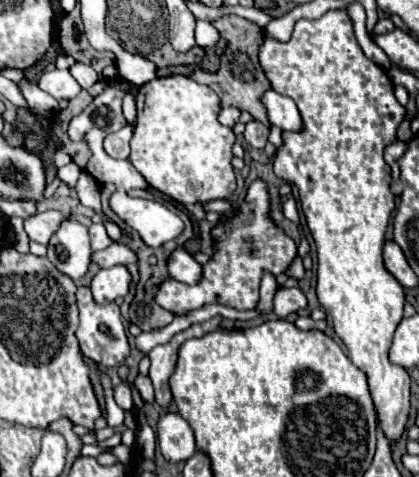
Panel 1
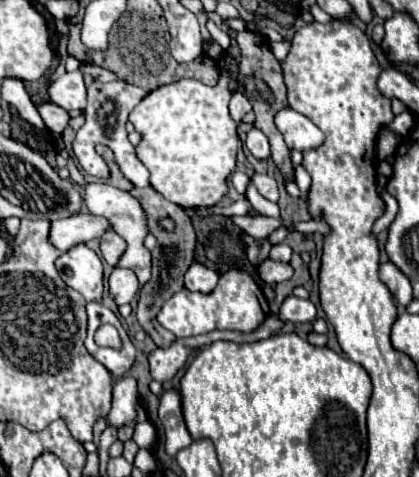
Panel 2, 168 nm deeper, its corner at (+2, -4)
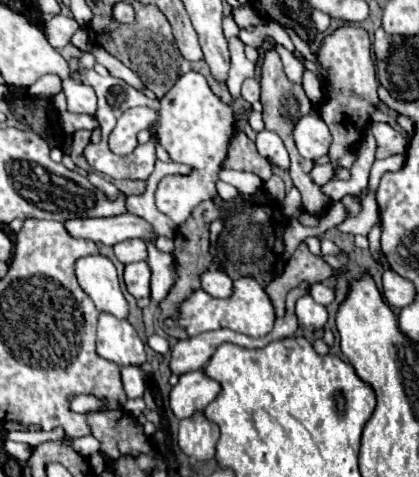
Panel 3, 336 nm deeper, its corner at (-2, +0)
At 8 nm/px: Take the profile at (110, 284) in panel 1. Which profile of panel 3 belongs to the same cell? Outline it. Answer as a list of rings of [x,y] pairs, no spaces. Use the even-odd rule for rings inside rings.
[[[134,262],[128,264],[124,270],[124,280],[126,288],[134,298],[144,298],[150,296],[150,266],[148,262]]]

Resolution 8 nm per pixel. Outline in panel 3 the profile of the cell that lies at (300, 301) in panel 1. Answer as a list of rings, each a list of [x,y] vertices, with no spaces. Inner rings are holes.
[[[302,296],[296,302],[296,316],[300,320],[300,326],[306,330],[322,330],[328,322],[326,308],[316,304],[312,296]]]

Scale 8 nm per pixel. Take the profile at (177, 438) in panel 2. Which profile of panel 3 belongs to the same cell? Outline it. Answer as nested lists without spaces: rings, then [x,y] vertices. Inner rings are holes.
[[[204,370],[180,376],[180,382],[170,392],[170,406],[178,418],[202,412],[220,392],[220,384],[204,374]]]

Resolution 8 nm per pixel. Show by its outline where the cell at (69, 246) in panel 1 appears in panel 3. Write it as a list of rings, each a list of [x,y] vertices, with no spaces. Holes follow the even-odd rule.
[[[86,256],[76,262],[76,276],[82,290],[94,300],[100,312],[108,312],[120,320],[128,318],[128,302],[120,290],[114,264],[102,256]]]

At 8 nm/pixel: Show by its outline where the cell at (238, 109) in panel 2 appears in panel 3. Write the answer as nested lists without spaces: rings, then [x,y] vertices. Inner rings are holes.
[[[246,78],[242,84],[242,98],[248,102],[256,102],[260,98],[260,82],[256,78]]]

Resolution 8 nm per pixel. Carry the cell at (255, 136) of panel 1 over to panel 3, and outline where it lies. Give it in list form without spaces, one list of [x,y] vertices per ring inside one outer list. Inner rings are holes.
[[[270,130],[258,132],[258,136],[256,136],[256,148],[258,148],[260,156],[266,158],[272,166],[280,166],[284,170],[290,168],[288,152],[286,152],[284,142],[280,140],[280,136],[276,132],[270,132]]]

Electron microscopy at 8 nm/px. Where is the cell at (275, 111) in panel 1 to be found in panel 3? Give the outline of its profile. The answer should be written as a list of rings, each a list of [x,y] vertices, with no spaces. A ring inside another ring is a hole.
[[[312,114],[300,118],[294,126],[294,140],[298,146],[298,152],[308,160],[318,160],[328,154],[328,148],[332,144],[332,134],[324,120],[314,118]]]

